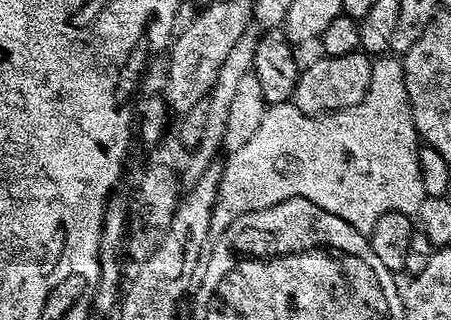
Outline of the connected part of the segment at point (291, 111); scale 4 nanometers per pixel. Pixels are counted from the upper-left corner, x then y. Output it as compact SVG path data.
M390 54L373 61L366 96L356 106L345 108L343 112L306 116L292 102L271 104L263 111L260 126L256 126L256 134L252 134L244 146L233 149L229 153L230 161L222 168L222 181L218 183L212 210L210 235L216 238L230 232L236 218L264 210L268 206L276 206L288 198L304 198L328 210L328 214L344 218L344 222L363 234L369 233L376 218L389 212L413 217L427 197L418 165L419 151L414 148L414 144L416 133L406 102L402 61Z

